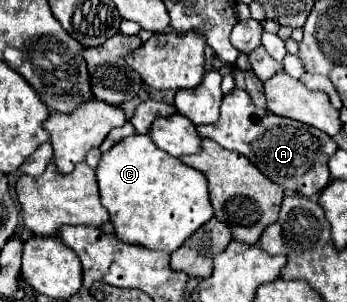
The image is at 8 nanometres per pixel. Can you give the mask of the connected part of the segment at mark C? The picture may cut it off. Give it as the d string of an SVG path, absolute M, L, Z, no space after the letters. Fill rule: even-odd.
M141 102L131 118L131 124L139 134L127 136L115 144L101 156L99 166L95 168L101 204L109 212L115 236L127 244L163 250L169 254L177 250L199 226L213 218L205 176L199 170L181 164L179 158L157 150L147 136L155 118L171 114L175 114L175 108L165 102Z

